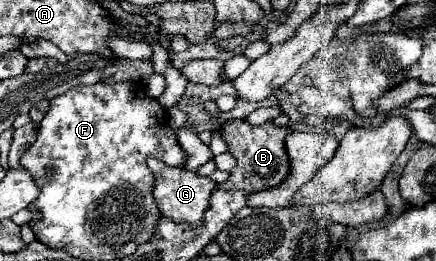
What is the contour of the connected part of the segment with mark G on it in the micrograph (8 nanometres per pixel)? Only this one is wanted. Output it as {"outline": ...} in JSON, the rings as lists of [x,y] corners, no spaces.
{"outline":[[[148,159],[148,169],[156,177],[156,187],[154,187],[154,199],[160,207],[160,213],[174,223],[188,223],[192,229],[200,227],[204,223],[204,213],[210,207],[210,195],[216,189],[216,183],[210,177],[198,177],[196,173],[188,169],[176,169],[170,167],[158,159]]]}

